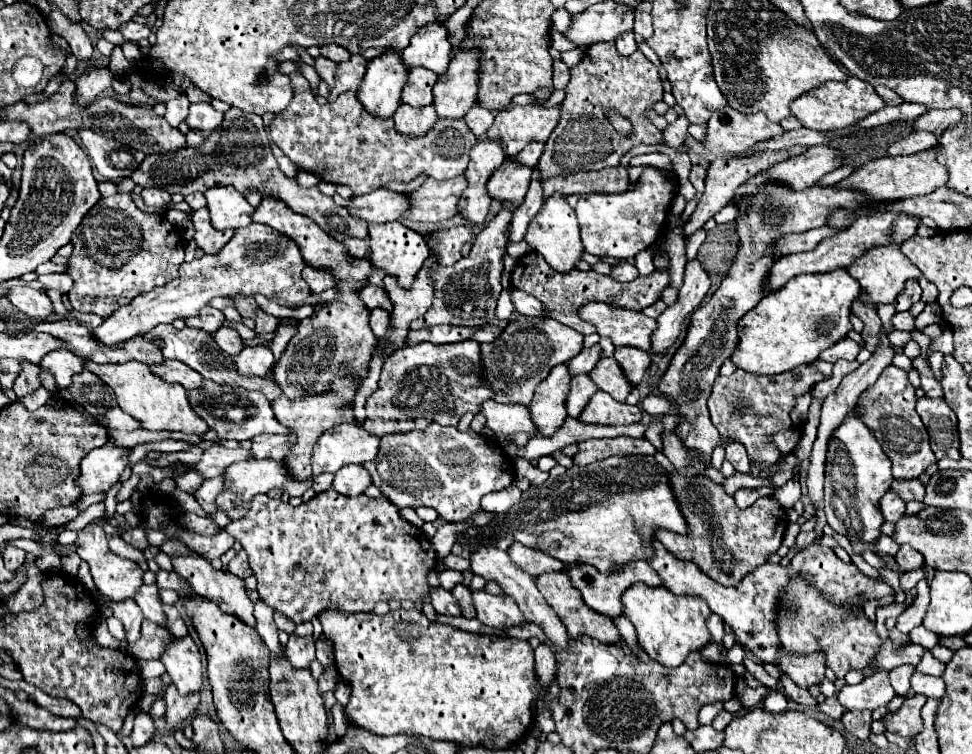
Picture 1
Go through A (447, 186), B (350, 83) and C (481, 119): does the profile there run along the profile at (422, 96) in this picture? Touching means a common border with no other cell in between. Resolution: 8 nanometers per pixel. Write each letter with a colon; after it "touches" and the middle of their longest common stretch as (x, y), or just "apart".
A: apart
B: apart
C: apart

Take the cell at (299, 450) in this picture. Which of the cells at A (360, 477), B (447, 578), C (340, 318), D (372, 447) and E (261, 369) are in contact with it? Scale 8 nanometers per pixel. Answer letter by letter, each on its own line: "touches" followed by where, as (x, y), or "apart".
A: apart
B: apart
C: touches (325, 389)
D: touches (318, 440)
E: apart

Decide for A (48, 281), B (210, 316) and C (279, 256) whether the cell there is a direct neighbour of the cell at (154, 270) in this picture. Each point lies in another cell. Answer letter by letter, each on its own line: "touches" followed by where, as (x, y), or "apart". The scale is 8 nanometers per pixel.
A: touches (71, 280)
B: apart
C: touches (147, 291)

